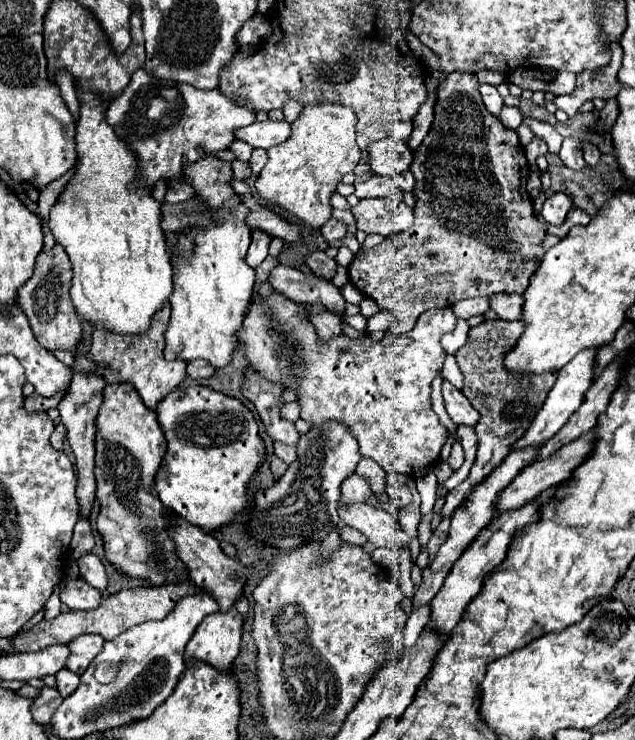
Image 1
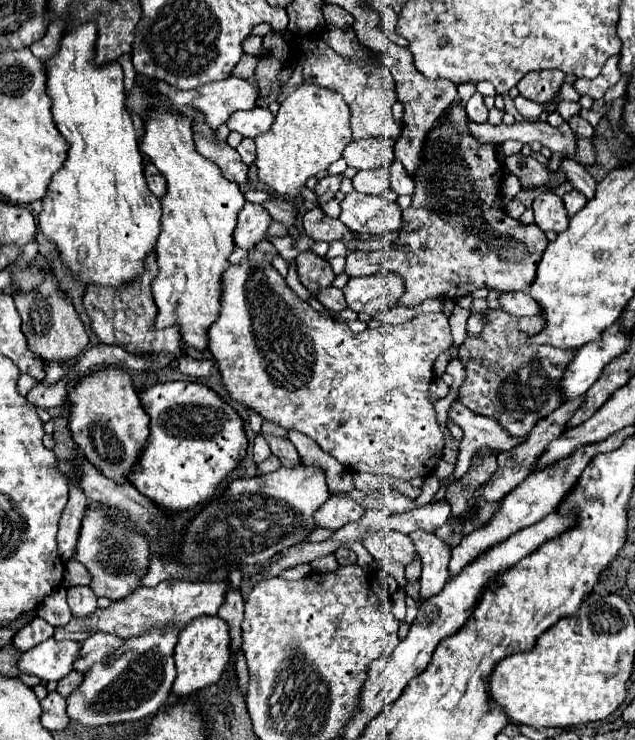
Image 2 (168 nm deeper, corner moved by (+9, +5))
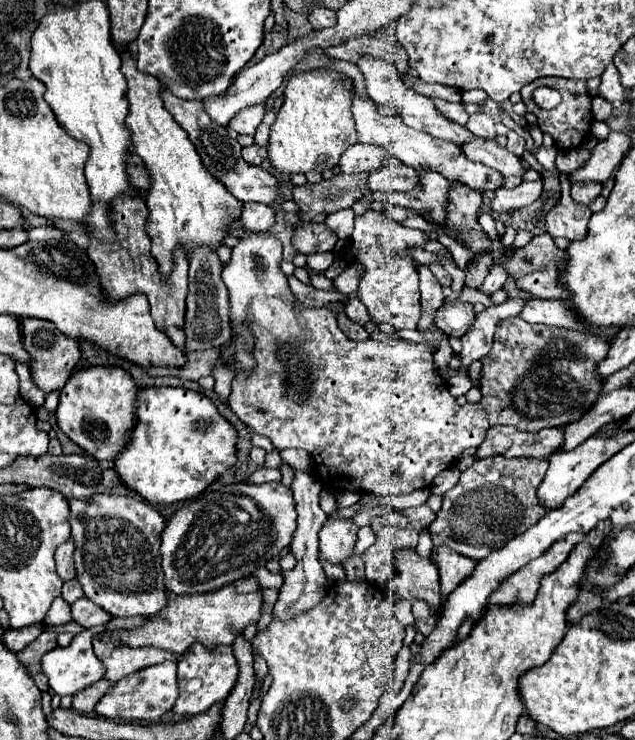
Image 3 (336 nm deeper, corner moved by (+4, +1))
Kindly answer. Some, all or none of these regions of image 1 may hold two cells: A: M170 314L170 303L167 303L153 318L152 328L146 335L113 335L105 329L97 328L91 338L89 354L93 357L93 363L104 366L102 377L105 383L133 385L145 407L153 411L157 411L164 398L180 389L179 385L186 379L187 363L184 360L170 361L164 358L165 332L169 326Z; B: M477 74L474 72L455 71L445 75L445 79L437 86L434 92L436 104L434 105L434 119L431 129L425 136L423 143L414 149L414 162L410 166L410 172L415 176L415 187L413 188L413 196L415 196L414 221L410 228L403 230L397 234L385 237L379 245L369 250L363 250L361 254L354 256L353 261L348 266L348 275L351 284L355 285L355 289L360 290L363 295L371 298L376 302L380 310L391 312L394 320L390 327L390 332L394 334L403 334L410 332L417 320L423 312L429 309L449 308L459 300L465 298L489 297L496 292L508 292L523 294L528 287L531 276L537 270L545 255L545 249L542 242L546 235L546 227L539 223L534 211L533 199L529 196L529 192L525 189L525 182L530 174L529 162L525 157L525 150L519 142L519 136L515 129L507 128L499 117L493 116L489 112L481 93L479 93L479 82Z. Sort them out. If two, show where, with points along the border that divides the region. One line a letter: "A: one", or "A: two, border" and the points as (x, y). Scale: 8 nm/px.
A: one
B: one

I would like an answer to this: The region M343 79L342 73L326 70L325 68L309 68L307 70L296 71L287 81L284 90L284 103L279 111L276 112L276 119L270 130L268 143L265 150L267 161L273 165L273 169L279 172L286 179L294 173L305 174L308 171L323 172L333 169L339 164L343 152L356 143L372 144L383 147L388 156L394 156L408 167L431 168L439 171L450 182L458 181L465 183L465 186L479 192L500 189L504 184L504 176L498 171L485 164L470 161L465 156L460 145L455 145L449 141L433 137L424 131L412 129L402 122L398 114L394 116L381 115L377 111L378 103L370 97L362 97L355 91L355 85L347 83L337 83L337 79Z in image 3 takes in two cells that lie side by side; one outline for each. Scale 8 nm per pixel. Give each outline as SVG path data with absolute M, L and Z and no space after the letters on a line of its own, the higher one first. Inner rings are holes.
M325 68L296 71L287 81L284 103L276 112L265 150L267 161L286 179L294 173L323 172L339 164L343 152L358 143L358 133L351 111L350 85L337 83L342 73Z
M351 83L351 111L358 133L358 143L383 147L389 157L396 157L408 167L413 167L415 170L417 168L431 168L442 173L450 182L465 183L465 186L479 192L500 189L504 184L504 176L501 173L485 164L470 161L463 153L460 145L438 139L438 137L433 137L429 133L424 133L424 131L412 129L402 122L398 114L391 117L381 115L377 111L378 103L375 103L370 97L358 95L355 91L355 85Z

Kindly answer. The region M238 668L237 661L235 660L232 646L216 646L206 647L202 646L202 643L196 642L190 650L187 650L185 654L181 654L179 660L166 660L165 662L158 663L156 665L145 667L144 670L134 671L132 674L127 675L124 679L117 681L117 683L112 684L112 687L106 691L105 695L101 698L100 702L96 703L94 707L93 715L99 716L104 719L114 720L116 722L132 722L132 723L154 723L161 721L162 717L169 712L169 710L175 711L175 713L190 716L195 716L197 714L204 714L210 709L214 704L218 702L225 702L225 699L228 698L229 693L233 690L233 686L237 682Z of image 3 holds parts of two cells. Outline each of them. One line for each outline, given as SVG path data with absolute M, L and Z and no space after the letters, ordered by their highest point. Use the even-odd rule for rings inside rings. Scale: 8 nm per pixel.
M196 642L177 660L178 697L173 704L175 713L190 716L204 714L214 704L225 702L237 682L238 668L232 646L206 647Z
M166 660L156 665L134 671L124 679L112 684L100 702L96 703L93 715L116 722L154 723L172 710L178 697L177 661Z

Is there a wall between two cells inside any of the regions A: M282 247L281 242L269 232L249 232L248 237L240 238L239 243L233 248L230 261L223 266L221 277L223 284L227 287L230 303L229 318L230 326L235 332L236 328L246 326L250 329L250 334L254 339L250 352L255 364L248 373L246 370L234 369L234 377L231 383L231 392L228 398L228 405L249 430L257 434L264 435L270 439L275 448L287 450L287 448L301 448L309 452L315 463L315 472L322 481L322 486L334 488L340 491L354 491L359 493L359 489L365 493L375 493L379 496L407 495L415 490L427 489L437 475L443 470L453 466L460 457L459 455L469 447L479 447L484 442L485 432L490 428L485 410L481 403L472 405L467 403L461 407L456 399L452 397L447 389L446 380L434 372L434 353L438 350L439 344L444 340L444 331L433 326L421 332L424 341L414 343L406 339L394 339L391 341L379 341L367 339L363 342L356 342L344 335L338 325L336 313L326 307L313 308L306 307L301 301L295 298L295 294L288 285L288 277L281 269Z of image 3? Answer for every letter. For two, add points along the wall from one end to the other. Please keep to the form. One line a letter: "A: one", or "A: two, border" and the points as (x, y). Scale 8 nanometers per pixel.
A: one

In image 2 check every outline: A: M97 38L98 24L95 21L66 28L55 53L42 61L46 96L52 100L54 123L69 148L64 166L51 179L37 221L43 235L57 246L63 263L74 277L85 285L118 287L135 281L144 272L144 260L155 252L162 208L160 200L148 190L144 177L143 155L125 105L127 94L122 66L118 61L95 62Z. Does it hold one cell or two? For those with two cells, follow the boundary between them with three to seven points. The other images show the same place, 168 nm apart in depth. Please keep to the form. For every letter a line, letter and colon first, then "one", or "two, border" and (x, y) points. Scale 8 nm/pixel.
A: one

